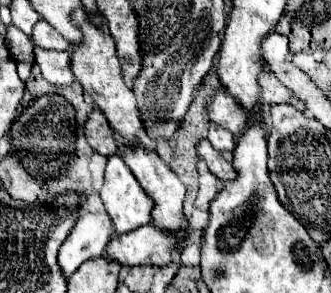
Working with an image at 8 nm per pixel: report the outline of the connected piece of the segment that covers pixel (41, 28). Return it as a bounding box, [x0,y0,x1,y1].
[31,20,69,50]

